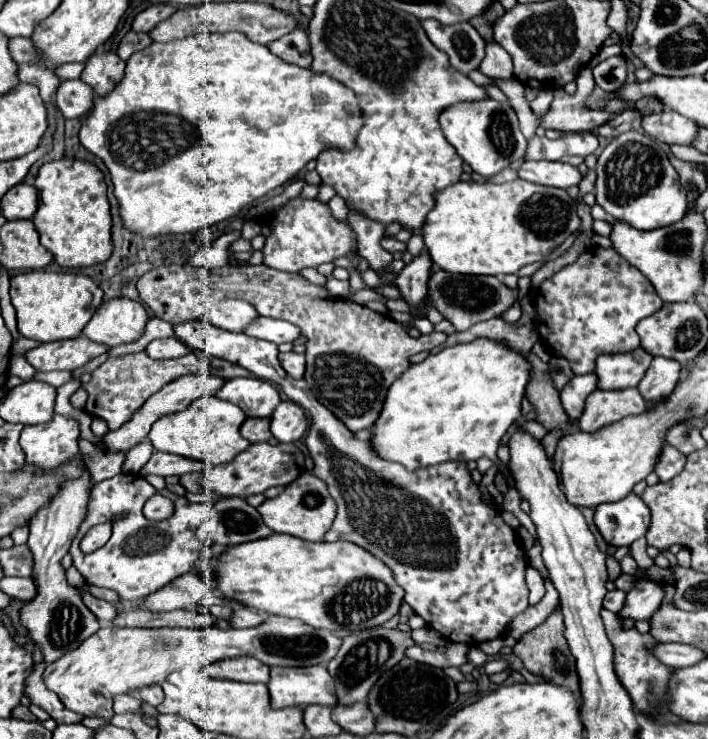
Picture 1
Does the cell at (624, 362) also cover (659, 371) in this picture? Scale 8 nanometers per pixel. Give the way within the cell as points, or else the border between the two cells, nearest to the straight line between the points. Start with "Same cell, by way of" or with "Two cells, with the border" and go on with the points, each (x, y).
Two cells, with the border (637, 388), (639, 381), (643, 379), (645, 373), (647, 372), (647, 369), (649, 369), (651, 361), (654, 359), (654, 356)

